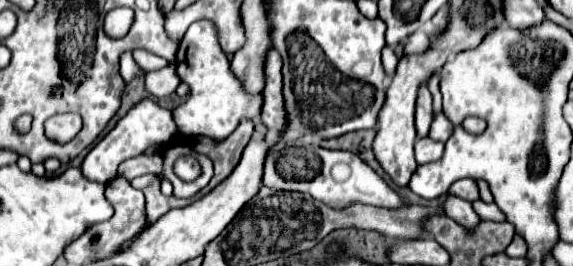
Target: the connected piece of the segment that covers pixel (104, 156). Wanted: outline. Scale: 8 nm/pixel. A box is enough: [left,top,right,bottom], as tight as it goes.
[81,100,177,184]

